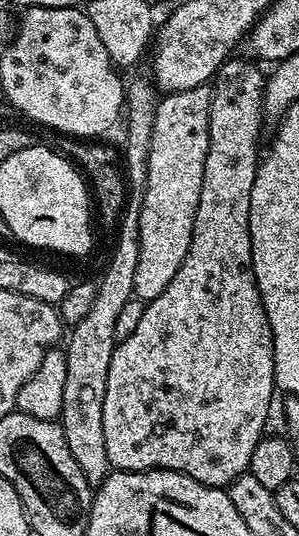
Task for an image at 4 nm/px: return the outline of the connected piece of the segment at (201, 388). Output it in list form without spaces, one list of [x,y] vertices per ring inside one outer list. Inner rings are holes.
[[[228,58],[219,66],[219,74],[213,80],[211,92],[211,116],[209,117],[209,149],[205,157],[205,173],[201,185],[201,201],[195,214],[193,237],[189,241],[189,253],[185,253],[185,261],[181,261],[181,269],[177,269],[177,277],[169,281],[165,293],[161,297],[150,300],[141,313],[141,322],[129,337],[118,340],[115,352],[109,364],[109,375],[105,388],[104,427],[105,446],[108,449],[110,466],[117,471],[176,471],[182,475],[193,477],[193,481],[201,481],[210,487],[226,488],[239,475],[251,466],[253,449],[257,449],[259,440],[265,434],[263,426],[267,423],[267,414],[271,411],[271,398],[277,392],[275,382],[275,342],[269,325],[269,317],[263,308],[263,298],[259,295],[259,285],[255,280],[255,269],[251,262],[251,190],[255,184],[255,172],[259,170],[259,134],[263,131],[263,88],[265,71],[258,62],[247,59]]]

